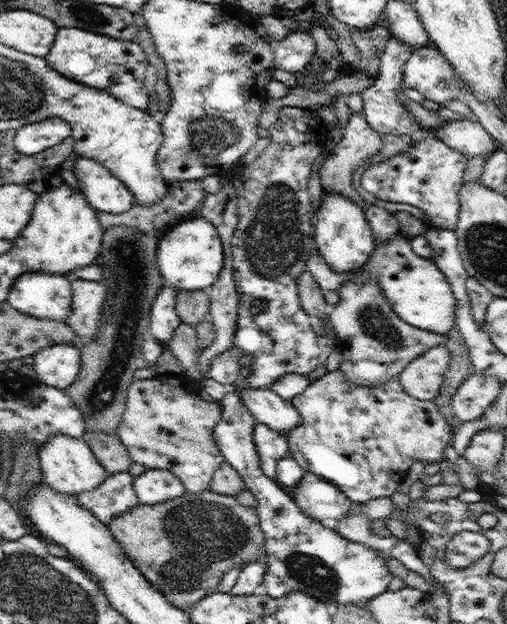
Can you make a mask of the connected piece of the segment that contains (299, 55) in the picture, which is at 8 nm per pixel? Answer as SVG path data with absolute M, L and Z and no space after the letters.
M307 28L297 29L273 44L273 60L276 68L295 74L303 71L317 51L315 39Z

